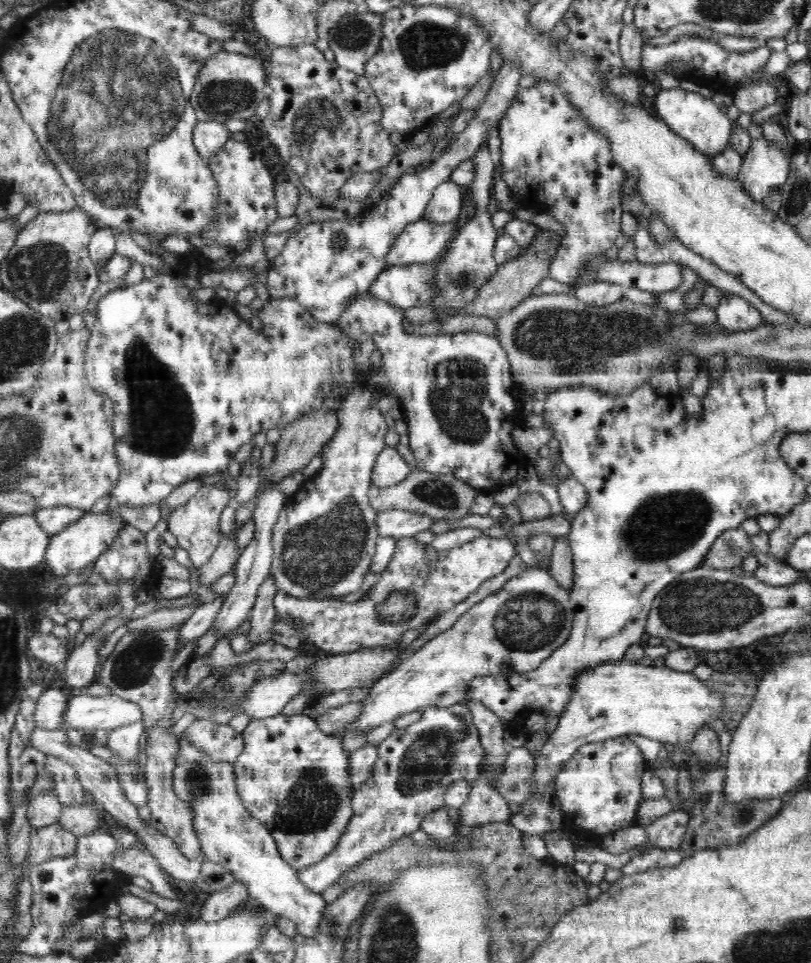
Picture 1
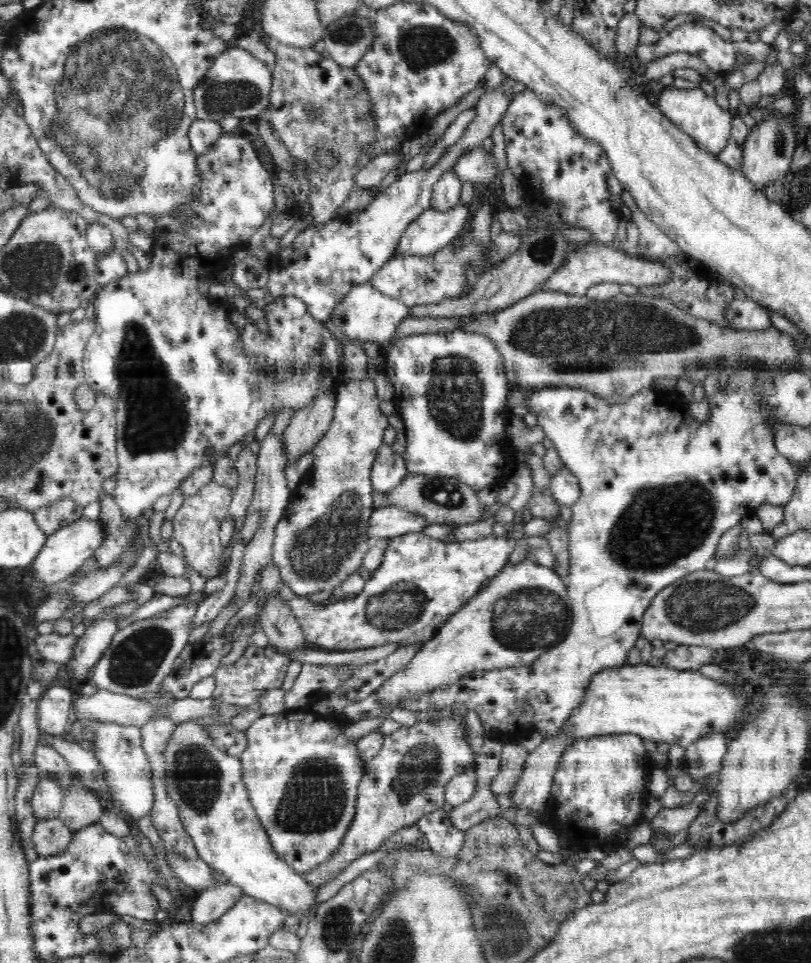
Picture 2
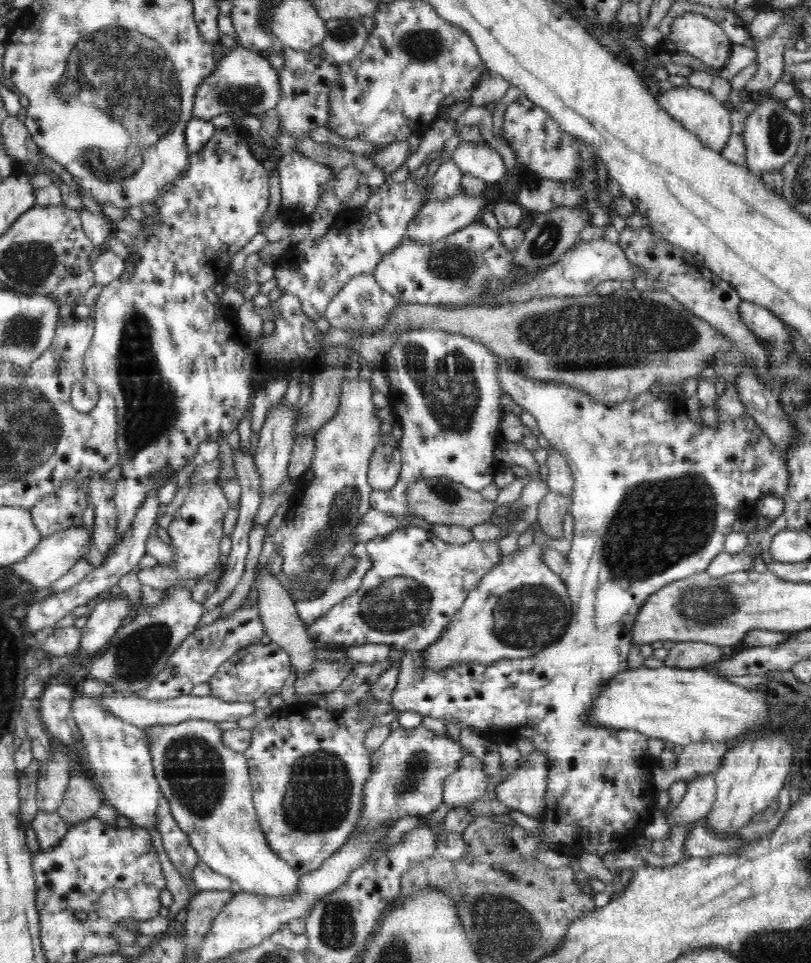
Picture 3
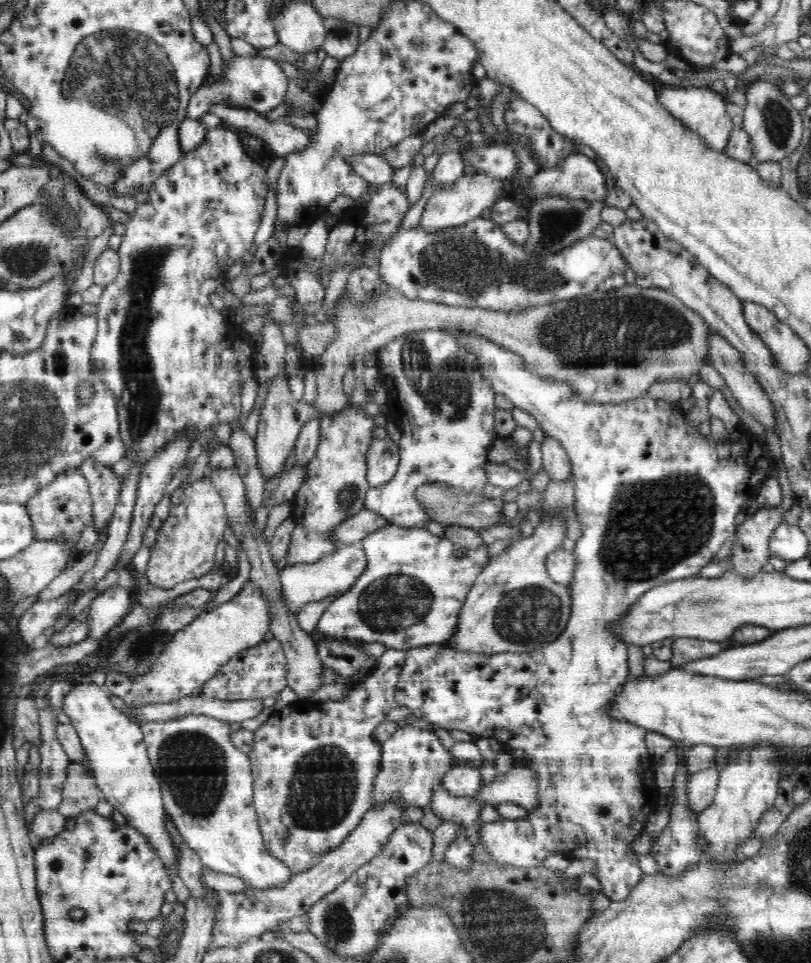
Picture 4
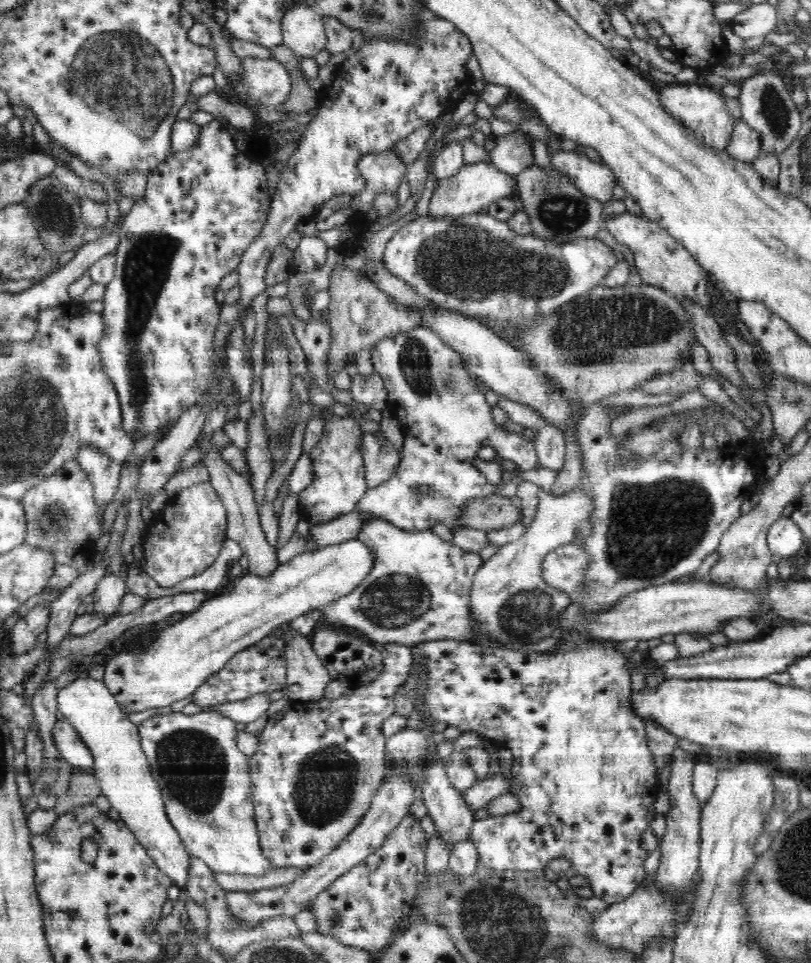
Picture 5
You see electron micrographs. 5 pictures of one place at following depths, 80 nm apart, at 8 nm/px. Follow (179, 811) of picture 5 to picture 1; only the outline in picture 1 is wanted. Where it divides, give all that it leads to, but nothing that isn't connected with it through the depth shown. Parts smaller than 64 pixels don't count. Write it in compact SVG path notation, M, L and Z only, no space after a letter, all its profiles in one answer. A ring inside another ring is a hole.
M182 734L177 736L177 745L173 791L190 807L193 816L191 825L200 841L202 858L229 870L237 882L247 886L250 899L257 900L273 915L292 920L300 935L305 938L318 936L327 903L321 894L302 884L296 874L297 869L282 858L268 829L246 809L236 789L234 765L226 761L214 761L204 749L190 743Z

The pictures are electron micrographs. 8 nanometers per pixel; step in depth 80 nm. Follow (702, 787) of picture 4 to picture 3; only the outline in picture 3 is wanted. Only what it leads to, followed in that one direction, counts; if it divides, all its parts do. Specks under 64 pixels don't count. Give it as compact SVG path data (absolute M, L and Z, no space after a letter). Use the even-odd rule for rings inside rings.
M715 773L689 780L681 802L669 810L667 821L670 826L692 826L695 821L705 817L714 804L716 790Z

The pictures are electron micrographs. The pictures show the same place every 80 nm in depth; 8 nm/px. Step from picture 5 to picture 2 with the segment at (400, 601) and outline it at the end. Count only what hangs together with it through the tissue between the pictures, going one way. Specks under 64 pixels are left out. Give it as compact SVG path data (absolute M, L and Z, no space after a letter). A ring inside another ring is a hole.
M420 531L401 534L387 541L380 568L372 572L371 578L354 598L322 607L312 604L306 597L297 595L288 588L288 585L282 582L278 585L280 599L286 601L286 605L294 611L307 642L321 649L340 651L379 647L394 642L400 647L410 644L420 644L422 647L423 643L428 642L466 600L471 599L479 591L484 580L505 568L517 545L517 535L506 538L492 534L476 540L444 543Z

